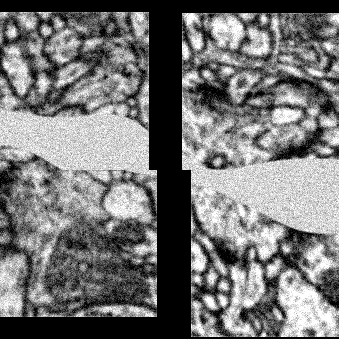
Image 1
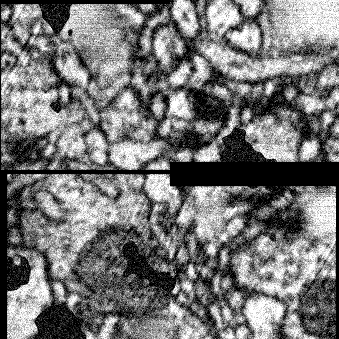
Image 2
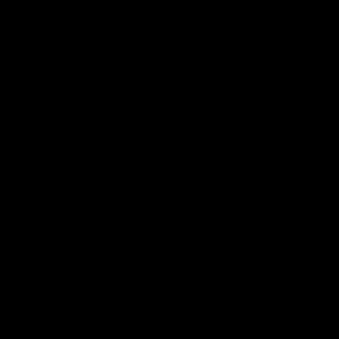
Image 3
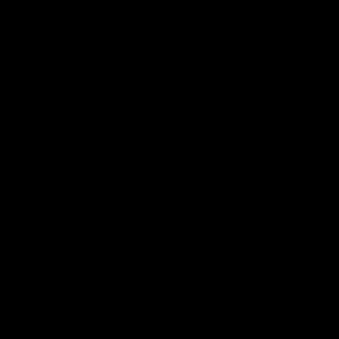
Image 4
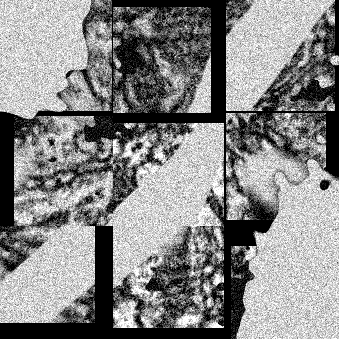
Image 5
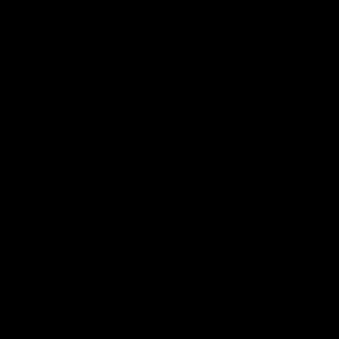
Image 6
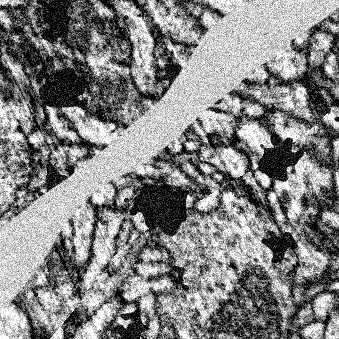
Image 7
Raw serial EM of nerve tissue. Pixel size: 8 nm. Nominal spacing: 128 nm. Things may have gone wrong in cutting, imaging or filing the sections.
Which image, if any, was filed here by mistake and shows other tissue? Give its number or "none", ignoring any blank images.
none

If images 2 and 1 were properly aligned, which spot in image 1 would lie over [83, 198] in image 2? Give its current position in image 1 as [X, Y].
[57, 198]

